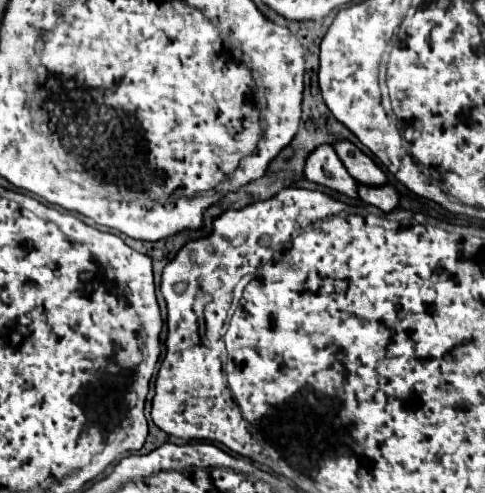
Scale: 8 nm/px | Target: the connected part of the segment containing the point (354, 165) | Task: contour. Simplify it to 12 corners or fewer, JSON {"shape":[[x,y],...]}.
{"shape":[[352,143],[336,145],[340,161],[358,183],[388,183],[384,171]]}

